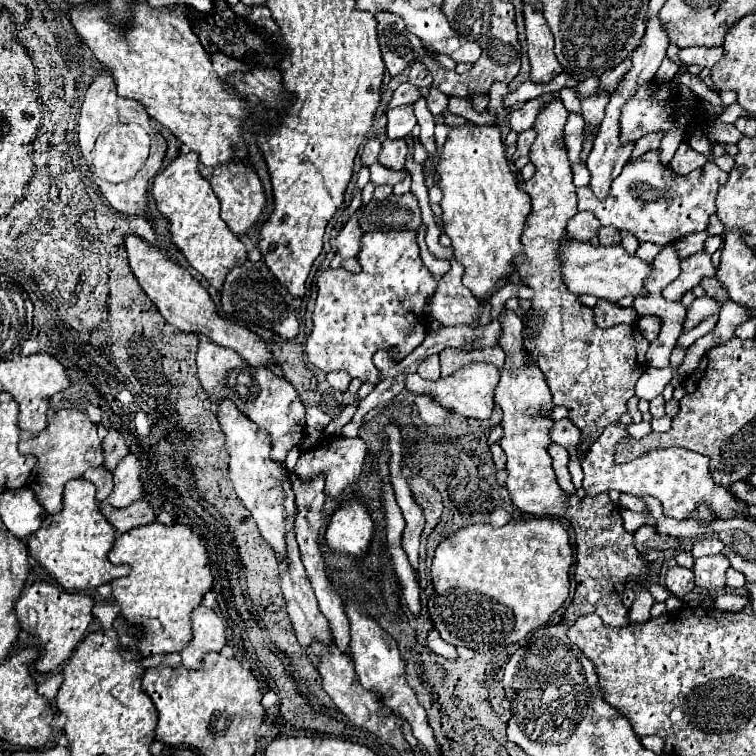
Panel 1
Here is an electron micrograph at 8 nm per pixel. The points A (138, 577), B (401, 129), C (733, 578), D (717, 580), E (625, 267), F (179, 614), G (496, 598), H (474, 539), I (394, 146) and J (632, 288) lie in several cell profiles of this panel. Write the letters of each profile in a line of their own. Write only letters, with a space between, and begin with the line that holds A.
A F
B
C
D
E J
G H
I

